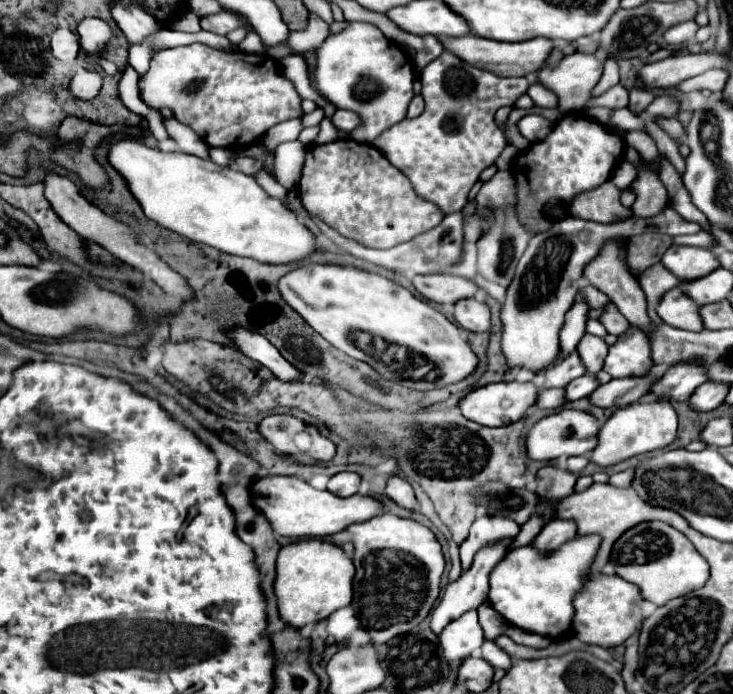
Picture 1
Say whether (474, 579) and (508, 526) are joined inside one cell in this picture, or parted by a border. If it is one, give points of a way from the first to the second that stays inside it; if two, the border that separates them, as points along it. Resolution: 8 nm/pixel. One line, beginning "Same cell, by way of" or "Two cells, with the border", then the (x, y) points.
Two cells, with the border (463, 570), (469, 570), (473, 563), (474, 555), (483, 546), (487, 546), (491, 542), (499, 542), (505, 538), (514, 538)

